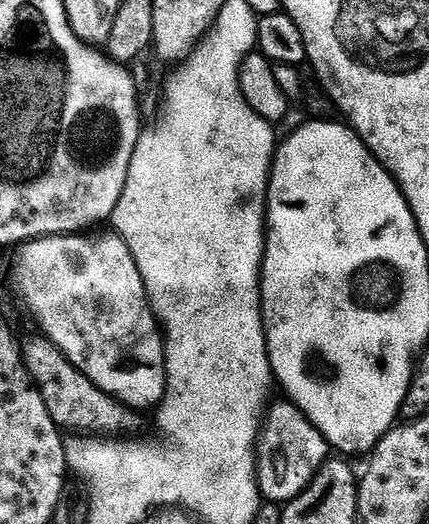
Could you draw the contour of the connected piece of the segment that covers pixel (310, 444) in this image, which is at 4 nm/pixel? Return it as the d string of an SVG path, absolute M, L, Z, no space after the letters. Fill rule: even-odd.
M289 400L269 403L260 423L256 447L256 481L258 493L265 501L291 502L326 463L328 443L300 407Z

